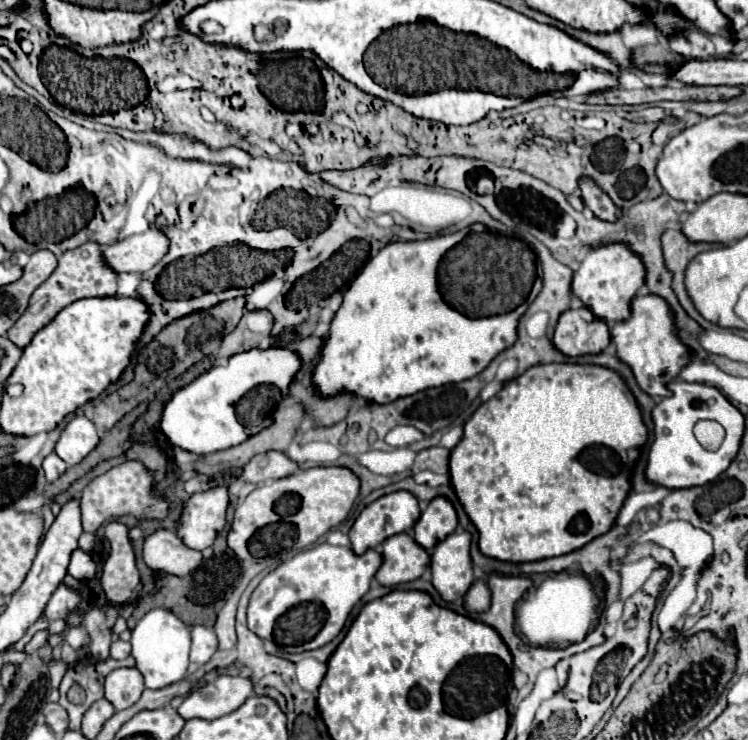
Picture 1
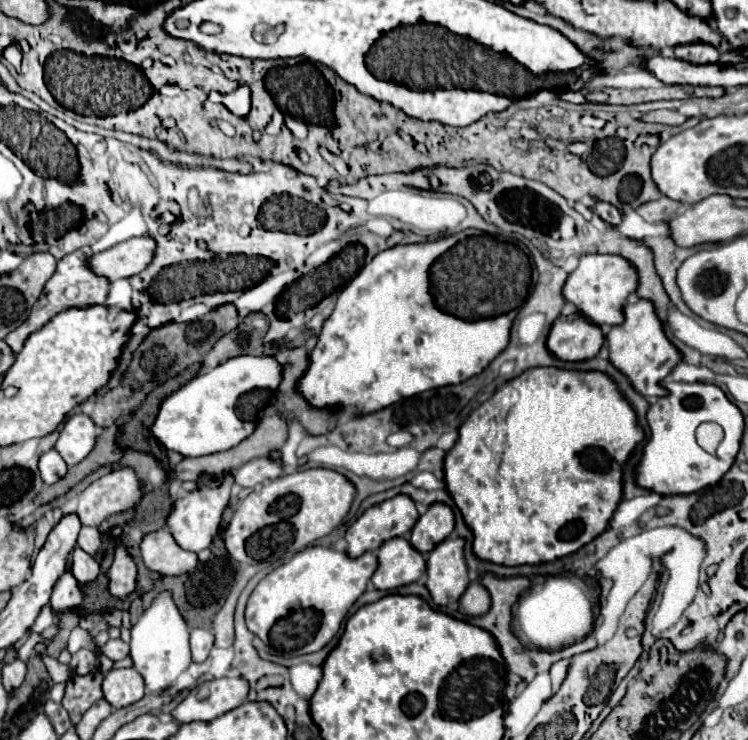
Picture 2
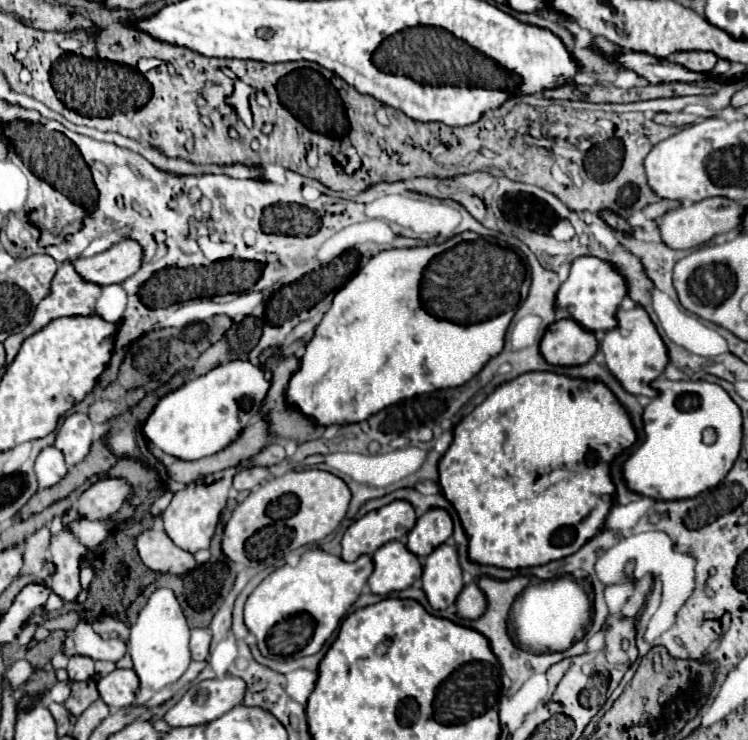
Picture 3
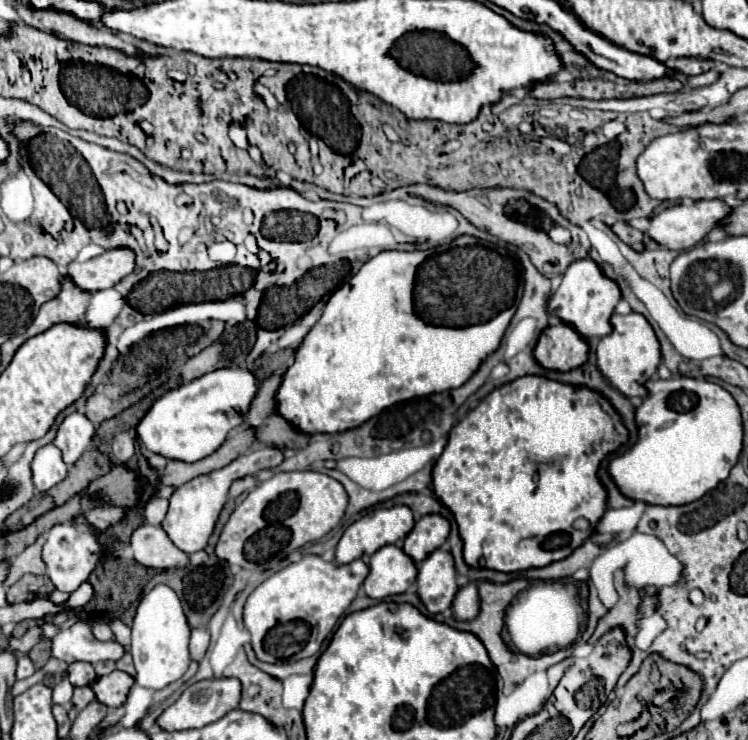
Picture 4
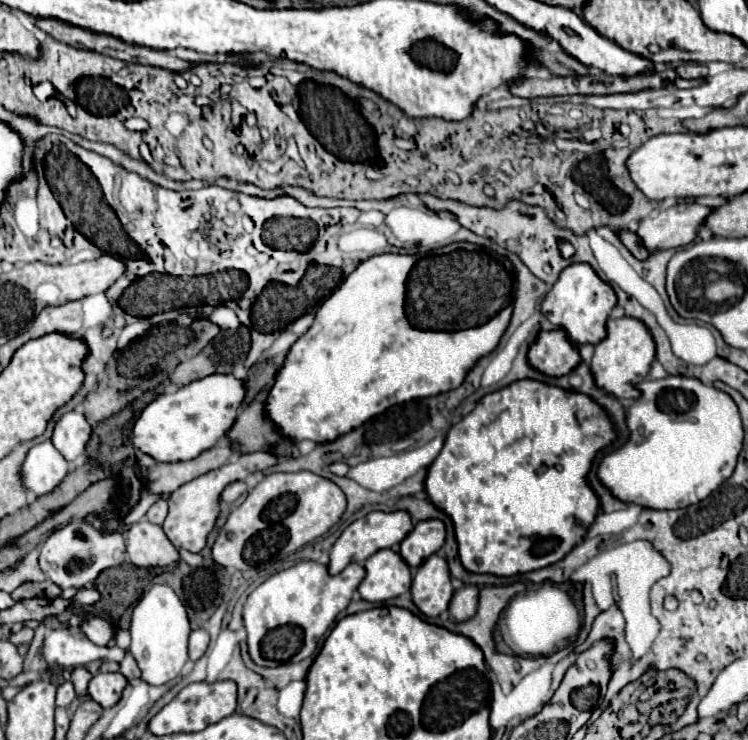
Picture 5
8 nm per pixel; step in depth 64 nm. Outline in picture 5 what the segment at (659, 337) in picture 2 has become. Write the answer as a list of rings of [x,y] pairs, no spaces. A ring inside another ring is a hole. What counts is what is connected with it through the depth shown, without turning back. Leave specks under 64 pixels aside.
[[[624,316],[624,318],[610,318],[608,320],[608,336],[596,344],[594,358],[592,358],[592,374],[596,378],[596,384],[610,392],[616,398],[638,398],[640,390],[636,384],[640,384],[656,358],[656,344],[652,334],[648,332],[646,324],[638,318]]]

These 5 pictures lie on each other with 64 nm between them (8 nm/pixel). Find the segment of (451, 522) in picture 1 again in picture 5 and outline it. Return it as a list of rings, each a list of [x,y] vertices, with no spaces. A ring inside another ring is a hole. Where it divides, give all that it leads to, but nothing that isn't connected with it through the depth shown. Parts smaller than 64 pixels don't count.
[[[422,520],[414,526],[414,530],[402,540],[400,556],[412,566],[420,566],[428,556],[440,552],[446,540],[446,526],[442,520]]]

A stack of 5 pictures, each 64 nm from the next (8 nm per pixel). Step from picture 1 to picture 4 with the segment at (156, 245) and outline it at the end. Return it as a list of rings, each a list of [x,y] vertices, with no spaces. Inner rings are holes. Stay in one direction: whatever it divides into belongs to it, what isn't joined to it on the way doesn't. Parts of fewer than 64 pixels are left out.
[[[120,246],[106,250],[104,254],[88,260],[88,262],[70,262],[66,274],[72,276],[78,288],[84,290],[106,290],[118,284],[124,276],[134,272],[136,254],[132,248]]]

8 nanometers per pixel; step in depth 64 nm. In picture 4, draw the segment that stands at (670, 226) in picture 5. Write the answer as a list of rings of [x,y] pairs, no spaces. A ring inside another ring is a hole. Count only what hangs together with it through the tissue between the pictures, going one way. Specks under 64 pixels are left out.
[[[698,200],[698,202],[678,204],[678,206],[666,208],[664,212],[660,212],[658,216],[652,218],[652,226],[648,230],[648,236],[652,240],[656,240],[658,244],[662,244],[664,248],[690,250],[700,240],[704,240],[710,230],[714,230],[716,226],[720,226],[720,222],[726,216],[730,216],[730,212],[732,212],[732,206],[728,206],[724,200]]]

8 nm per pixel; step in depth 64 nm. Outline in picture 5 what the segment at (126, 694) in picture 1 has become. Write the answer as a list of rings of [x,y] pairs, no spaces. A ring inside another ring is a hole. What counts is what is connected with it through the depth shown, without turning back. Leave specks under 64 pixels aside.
[[[108,672],[108,674],[96,674],[92,680],[90,680],[90,686],[88,686],[88,694],[92,700],[96,700],[102,708],[112,708],[124,688],[128,686],[128,680],[120,674],[120,672]]]

